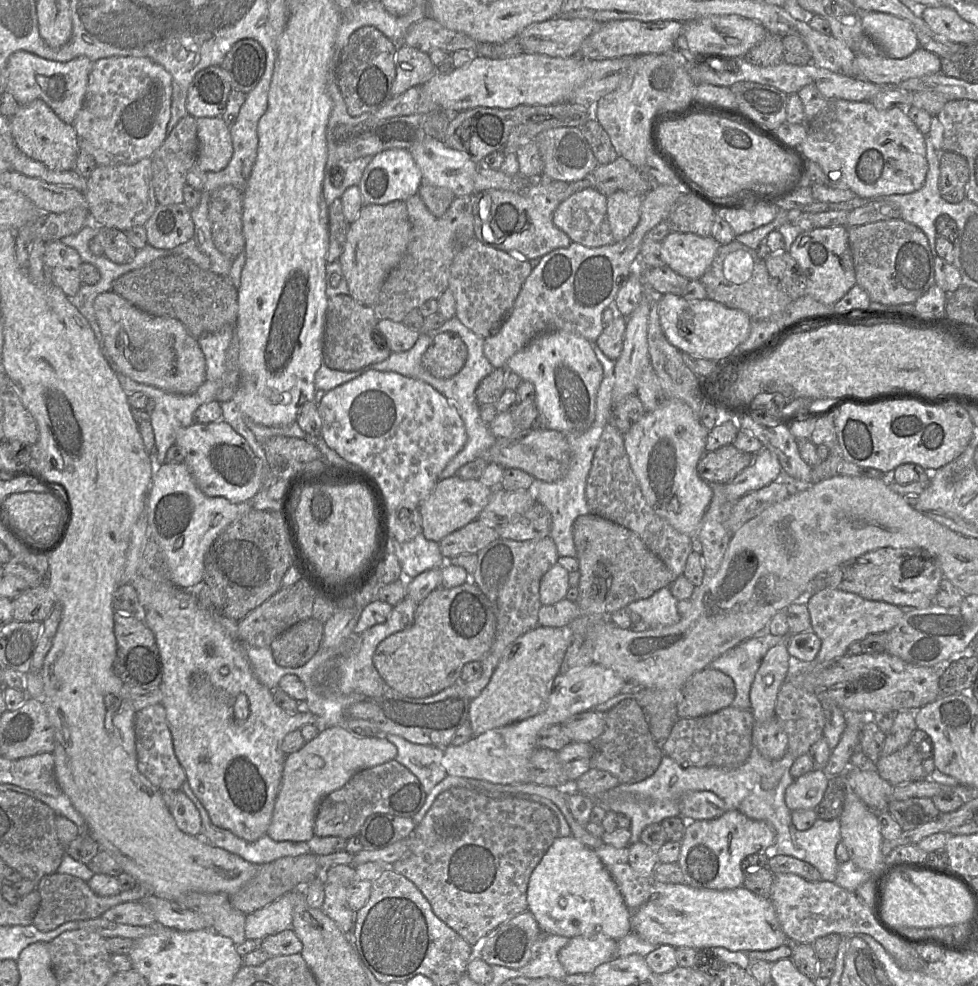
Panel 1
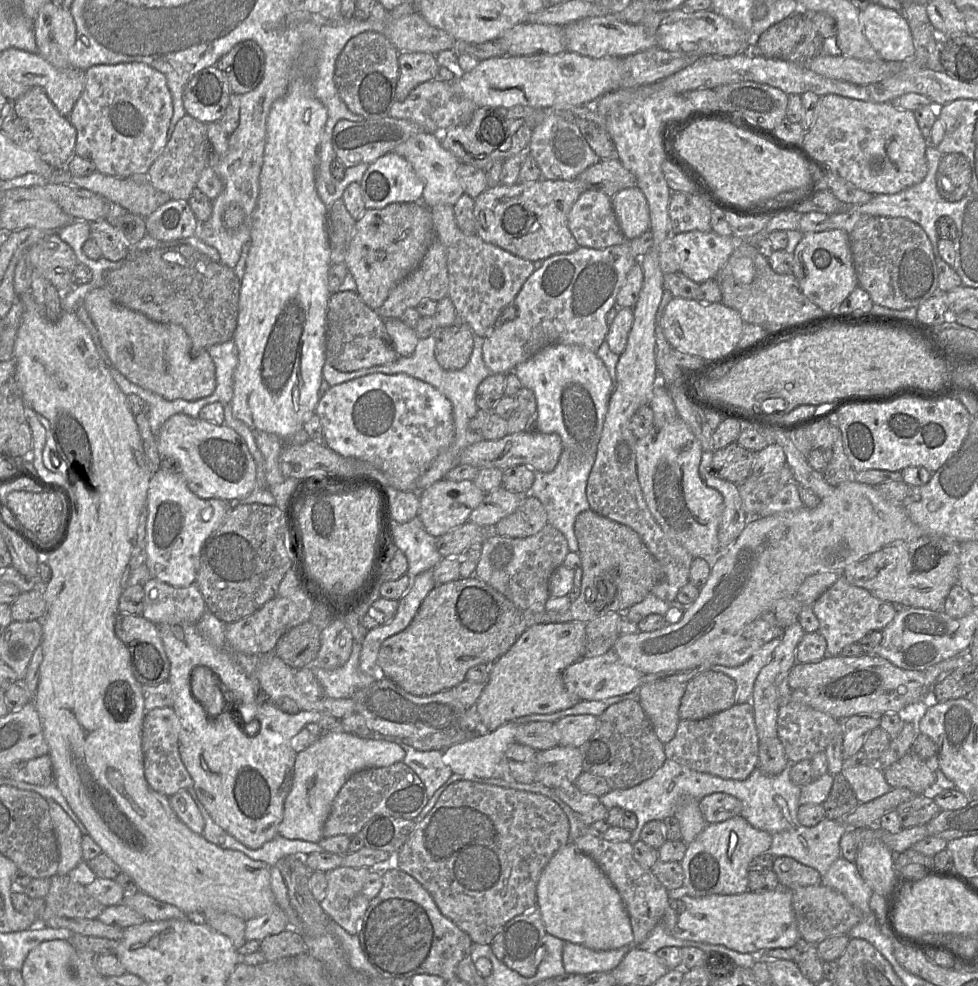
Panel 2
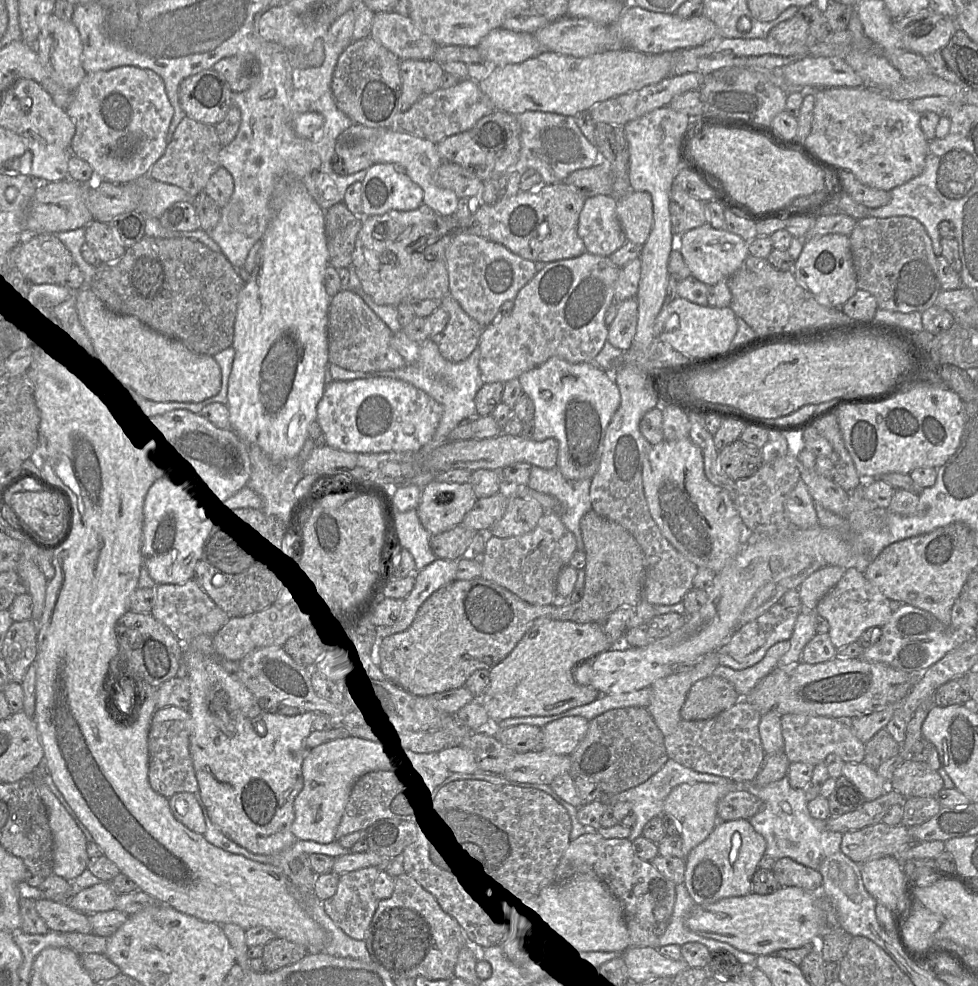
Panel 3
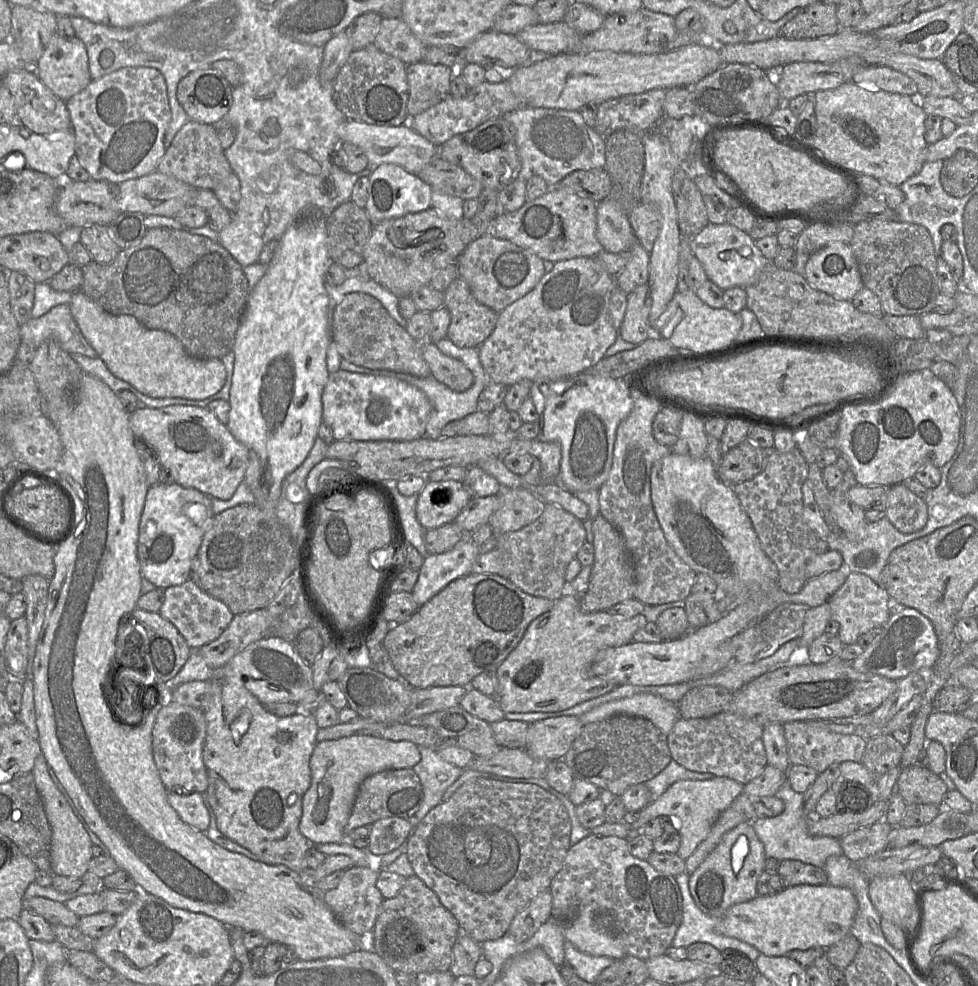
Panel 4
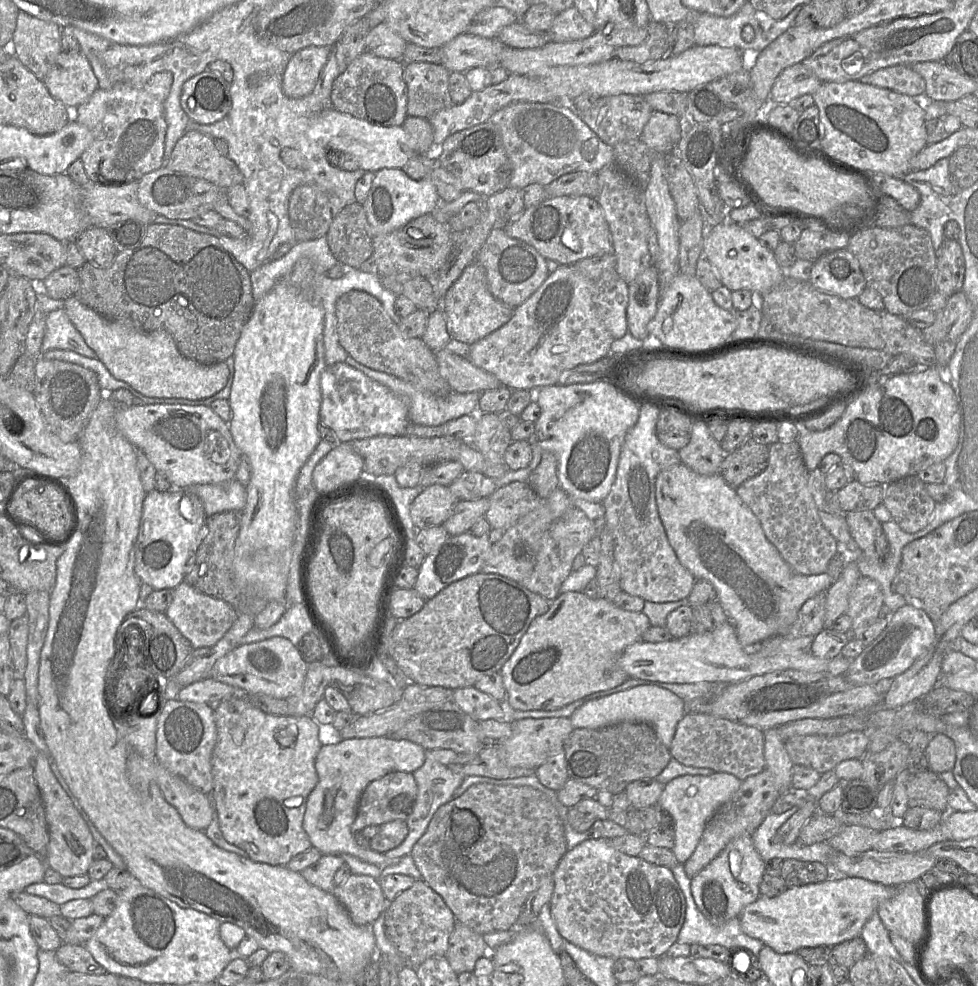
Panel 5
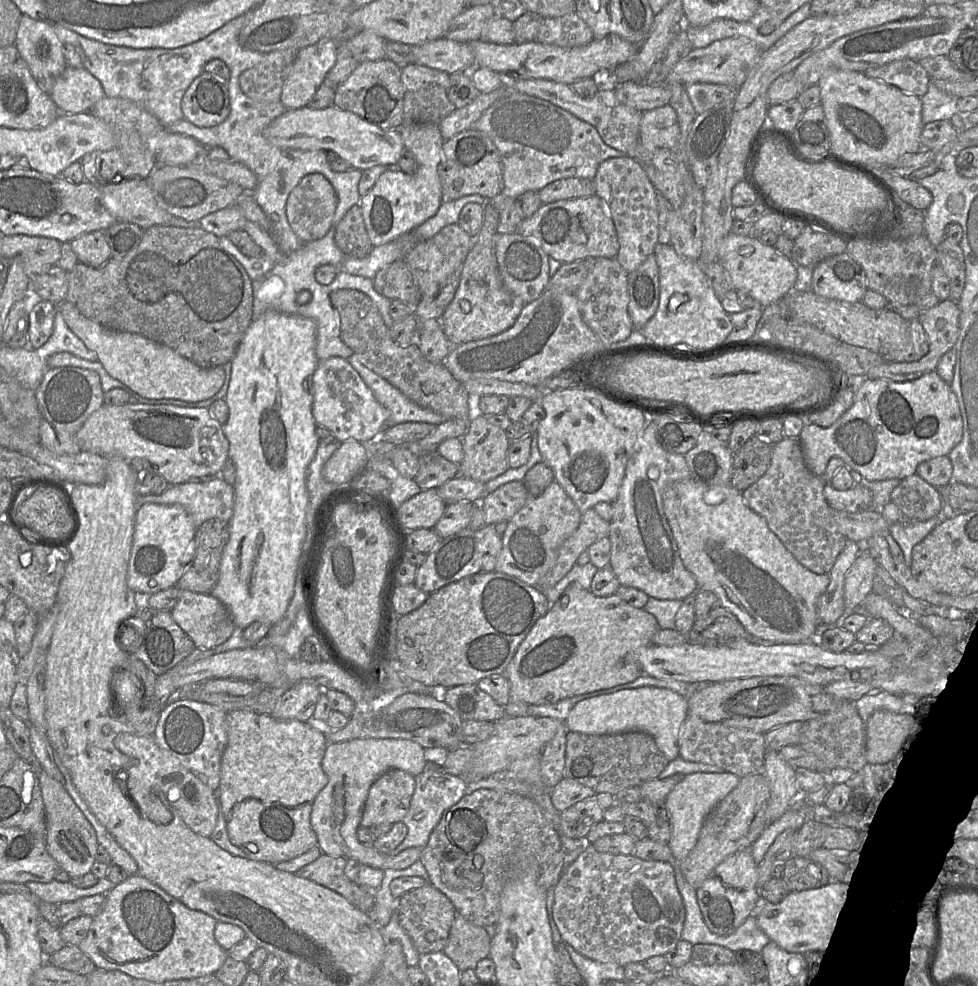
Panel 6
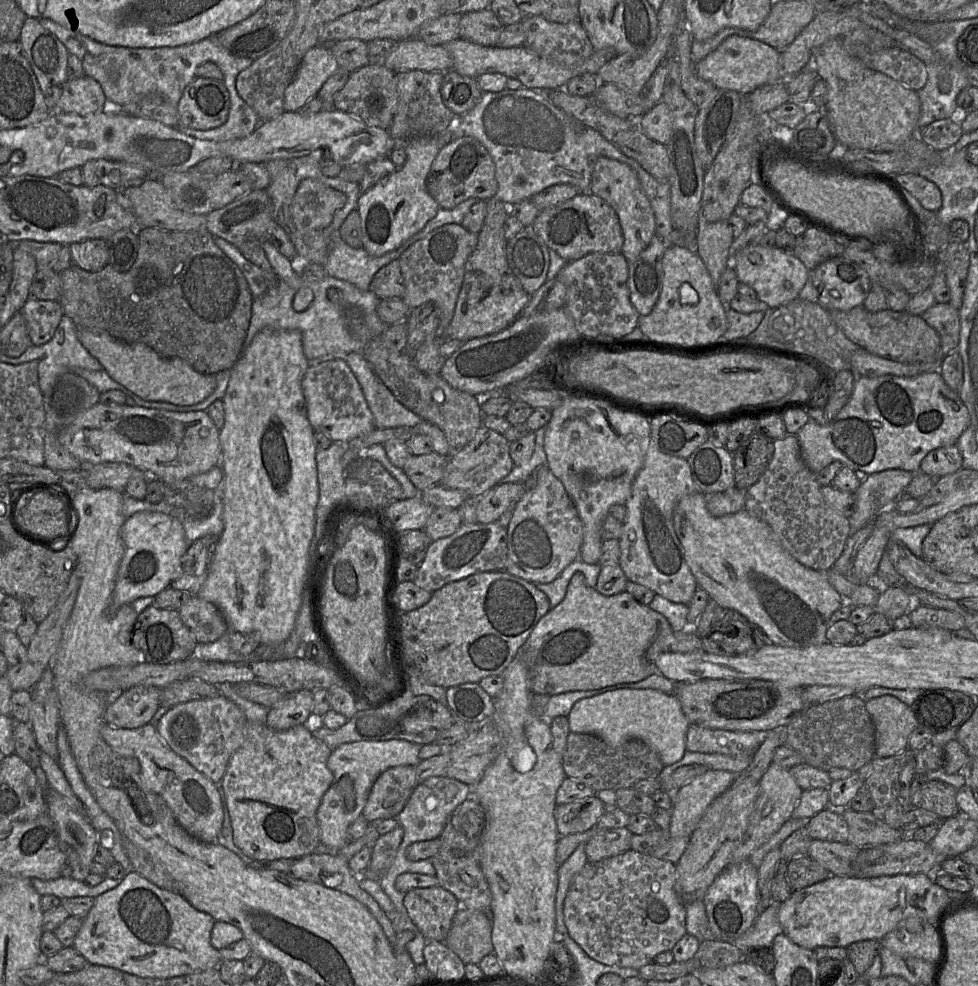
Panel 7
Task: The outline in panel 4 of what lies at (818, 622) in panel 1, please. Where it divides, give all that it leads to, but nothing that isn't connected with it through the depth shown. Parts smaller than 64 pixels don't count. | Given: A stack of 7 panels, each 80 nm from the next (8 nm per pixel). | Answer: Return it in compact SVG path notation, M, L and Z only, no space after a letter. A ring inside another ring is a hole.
M848 572L844 583L829 597L831 619L839 623L837 633L844 646L854 644L860 635L875 627L883 627L891 615L891 599L888 593L870 577L862 573Z

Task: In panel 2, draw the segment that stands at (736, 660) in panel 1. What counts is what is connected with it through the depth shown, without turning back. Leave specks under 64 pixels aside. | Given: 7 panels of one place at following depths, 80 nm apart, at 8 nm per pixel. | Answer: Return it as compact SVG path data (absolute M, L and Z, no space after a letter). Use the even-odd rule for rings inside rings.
M783 636L764 644L748 661L738 667L722 665L713 665L711 667L713 671L721 672L734 680L736 684L736 705L751 702L755 680L761 669L770 661L774 650L779 646L782 638Z

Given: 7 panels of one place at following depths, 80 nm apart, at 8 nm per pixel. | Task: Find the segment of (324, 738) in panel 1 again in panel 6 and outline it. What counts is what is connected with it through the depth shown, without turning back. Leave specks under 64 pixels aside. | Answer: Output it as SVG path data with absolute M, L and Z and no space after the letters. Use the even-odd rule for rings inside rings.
M361 738L329 743L321 762L328 778L326 786L315 797L310 824L317 836L321 852L332 857L354 859L361 865L381 870L404 869L419 860L420 847L410 847L395 856L380 853L372 846L361 844L356 836L365 801L373 782L390 769L403 770L412 776L421 773L425 766L424 748L406 739Z

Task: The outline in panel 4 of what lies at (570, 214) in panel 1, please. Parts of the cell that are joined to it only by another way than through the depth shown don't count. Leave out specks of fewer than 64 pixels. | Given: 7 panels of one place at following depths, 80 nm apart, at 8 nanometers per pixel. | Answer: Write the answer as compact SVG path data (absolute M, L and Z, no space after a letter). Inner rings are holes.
M605 198L597 203L596 237L603 251L619 253L637 241L627 214L613 198Z

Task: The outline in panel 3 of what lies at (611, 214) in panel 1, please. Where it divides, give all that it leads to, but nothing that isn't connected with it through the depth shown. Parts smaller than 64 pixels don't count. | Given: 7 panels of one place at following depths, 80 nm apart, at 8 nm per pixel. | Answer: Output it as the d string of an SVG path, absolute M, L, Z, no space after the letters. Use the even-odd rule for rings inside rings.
M632 191L617 200L616 212L627 240L644 246L653 226L653 204L650 194Z

